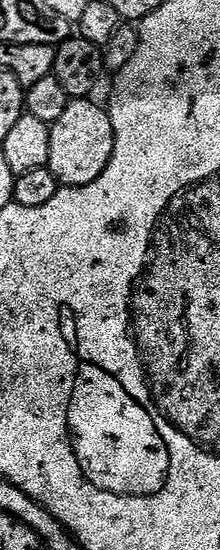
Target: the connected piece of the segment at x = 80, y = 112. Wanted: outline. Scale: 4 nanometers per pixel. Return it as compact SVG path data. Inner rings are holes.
M69 100L66 111L62 111L62 116L50 126L50 159L46 167L54 174L61 186L71 187L94 183L94 179L98 179L98 175L102 175L102 171L106 171L110 163L115 138L116 132L110 123L108 110L103 104L100 106L92 101Z

